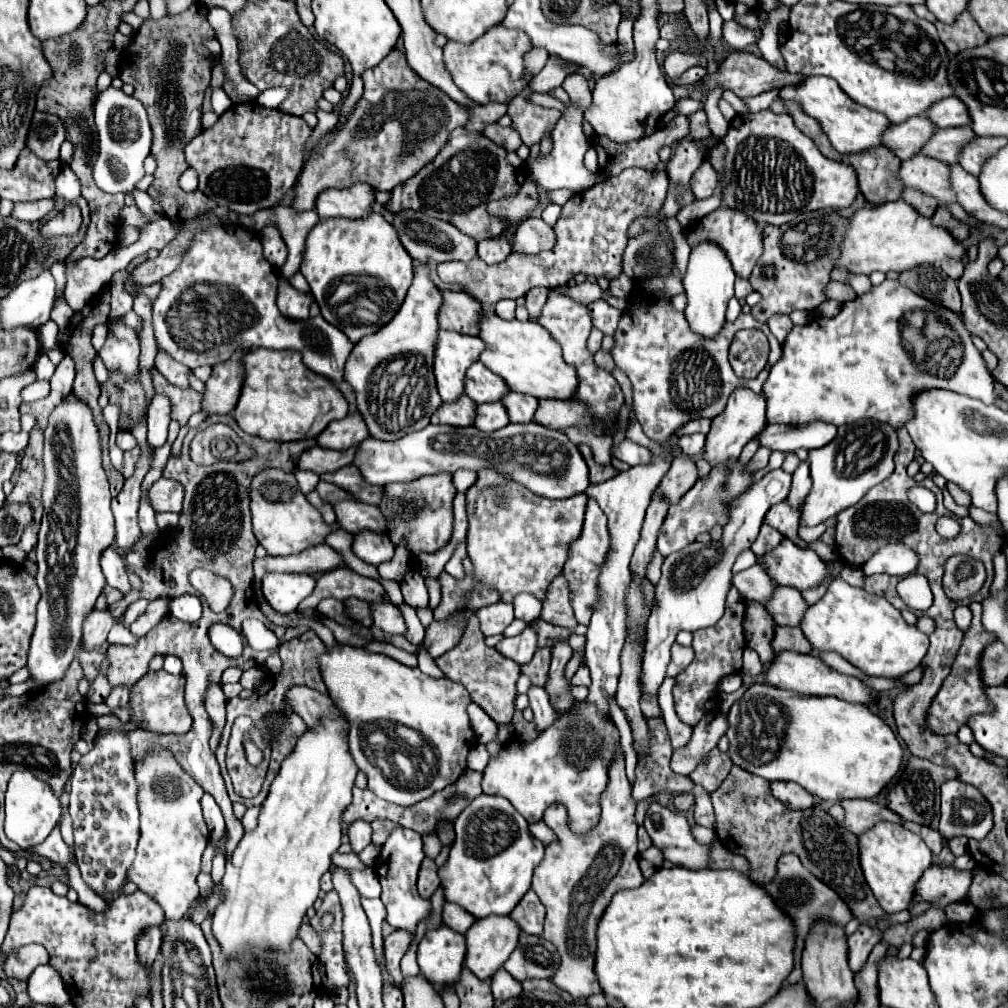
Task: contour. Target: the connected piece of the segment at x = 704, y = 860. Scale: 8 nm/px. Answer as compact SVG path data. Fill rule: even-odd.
M652 802L646 810L646 820L644 820L644 828L648 832L648 836L652 838L652 844L656 848L660 848L664 852L664 858L674 862L674 864L682 864L686 868L708 868L708 846L698 844L692 834L690 834L690 824L686 822L686 818L670 808L660 806L658 802Z

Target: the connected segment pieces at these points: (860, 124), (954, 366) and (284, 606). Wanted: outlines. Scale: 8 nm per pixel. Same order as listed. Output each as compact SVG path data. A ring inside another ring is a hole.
M810 76L806 78L802 84L798 86L788 86L780 92L780 98L786 100L794 100L802 106L802 110L816 118L822 124L822 130L828 134L830 144L842 154L842 156L850 156L854 152L864 152L864 150L872 150L872 148L880 148L882 146L882 134L886 132L886 128L890 128L890 120L886 120L884 114L878 114L874 110L868 110L866 106L856 104L854 100L850 100L842 88L836 84L836 80L826 78L826 76Z
M884 280L880 286L874 286L868 294L858 296L856 300L850 300L842 304L838 316L834 318L814 318L806 326L794 326L790 332L790 338L786 338L784 356L778 364L770 368L770 376L764 384L764 396L768 406L768 420L770 424L806 424L812 420L830 422L834 426L842 426L848 422L856 422L862 418L878 420L884 424L890 424L894 428L902 428L906 420L912 420L912 398L918 392L930 390L930 388L942 388L952 390L958 394L966 394L970 398L978 398L984 404L994 404L994 380L992 374L986 370L986 362L980 354L980 350L972 344L970 332L964 328L964 322L958 314L936 306L922 296L916 296L908 288L904 288L898 280ZM914 310L928 310L938 316L944 324L948 324L956 332L954 342L954 356L942 356L938 360L932 360L932 366L916 366L910 354L902 346L902 332L900 324L904 320L906 312Z
M266 574L262 580L264 598L280 614L294 612L314 586L316 580L308 574Z

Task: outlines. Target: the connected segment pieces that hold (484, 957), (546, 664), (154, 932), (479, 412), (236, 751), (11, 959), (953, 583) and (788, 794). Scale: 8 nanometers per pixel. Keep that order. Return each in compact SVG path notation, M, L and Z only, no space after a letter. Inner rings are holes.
M484 916L474 922L464 934L466 938L466 960L468 966L480 980L490 978L518 946L520 936L518 924L508 916Z
M542 648L534 654L530 664L522 666L522 674L528 676L534 686L544 686L548 678L548 668L550 668L550 648Z
M148 928L140 938L138 938L138 958L144 966L152 966L156 960L158 952L162 946L162 932L160 928Z
M492 402L492 404L480 404L476 408L476 422L474 426L482 432L494 432L504 426L508 426L508 412L502 402Z
M240 716L234 722L226 754L226 768L228 768L228 774L232 778L234 792L238 796L242 796L242 798L258 796L258 792L262 788L262 782L266 778L271 754L270 746L263 740L260 734L258 736L259 739L257 739L257 745L264 753L264 762L260 766L250 766L246 762L242 738L244 738L244 730L254 728L252 724L254 722L248 716Z
M26 944L26 946L18 948L16 952L12 952L12 956L8 956L4 970L8 976L28 980L28 976L34 972L34 968L40 964L46 964L48 958L50 956L48 956L46 948L42 948L40 944Z
M956 554L956 556L950 556L950 558L946 560L946 564L944 564L944 578L942 578L943 589L944 592L946 592L946 596L952 598L952 600L956 600L956 602L958 602L958 600L964 600L964 598L968 598L968 596L972 596L972 594L976 594L976 592L982 588L984 580L986 580L984 564L982 564L980 560L976 560L976 558L972 558L972 556ZM962 562L970 562L970 564L974 566L976 574L970 576L970 578L966 578L966 580L960 580L960 582L958 582L958 580L954 578L954 574L956 574L958 564L962 564Z
M772 782L770 788L778 800L782 800L786 806L790 806L794 810L812 808L816 804L816 798L810 796L810 792L806 792L802 786L794 784L794 782Z

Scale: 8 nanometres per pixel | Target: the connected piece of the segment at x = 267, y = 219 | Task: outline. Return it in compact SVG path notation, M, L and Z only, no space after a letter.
M277 206L260 210L253 215L239 215L238 223L254 231L261 231L268 224L274 224L282 232L282 238L288 246L288 260L282 266L282 276L288 280L302 264L302 252L306 248L306 236L318 222L314 210L294 212L292 207Z

